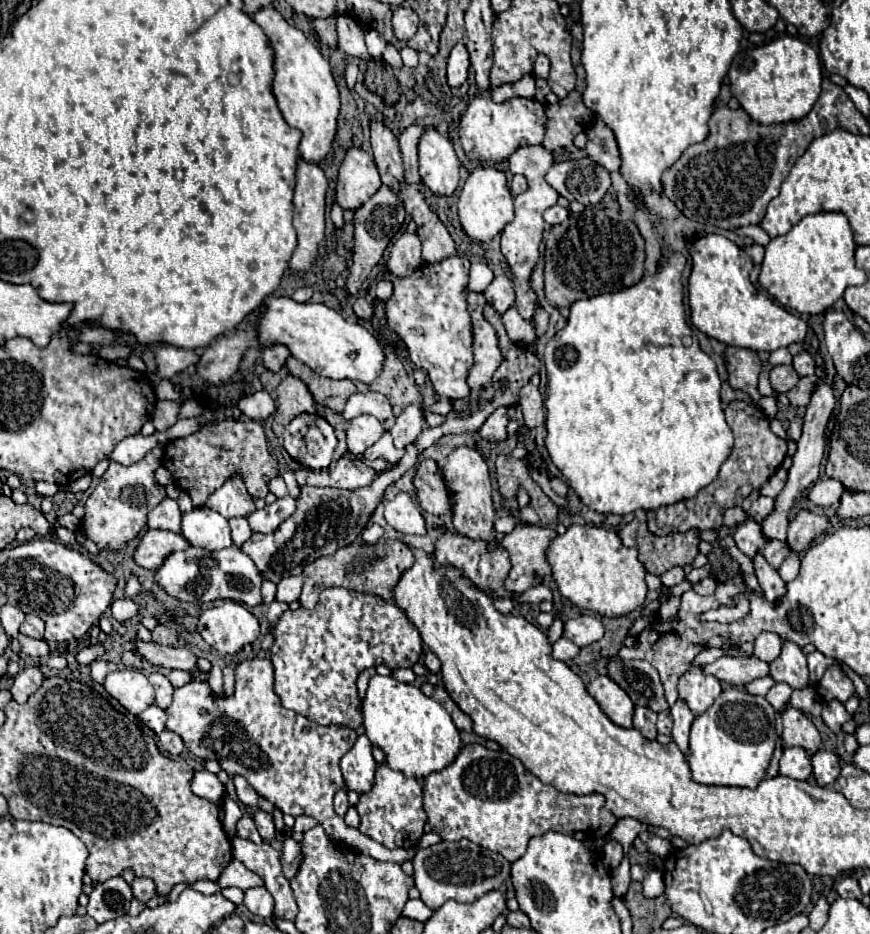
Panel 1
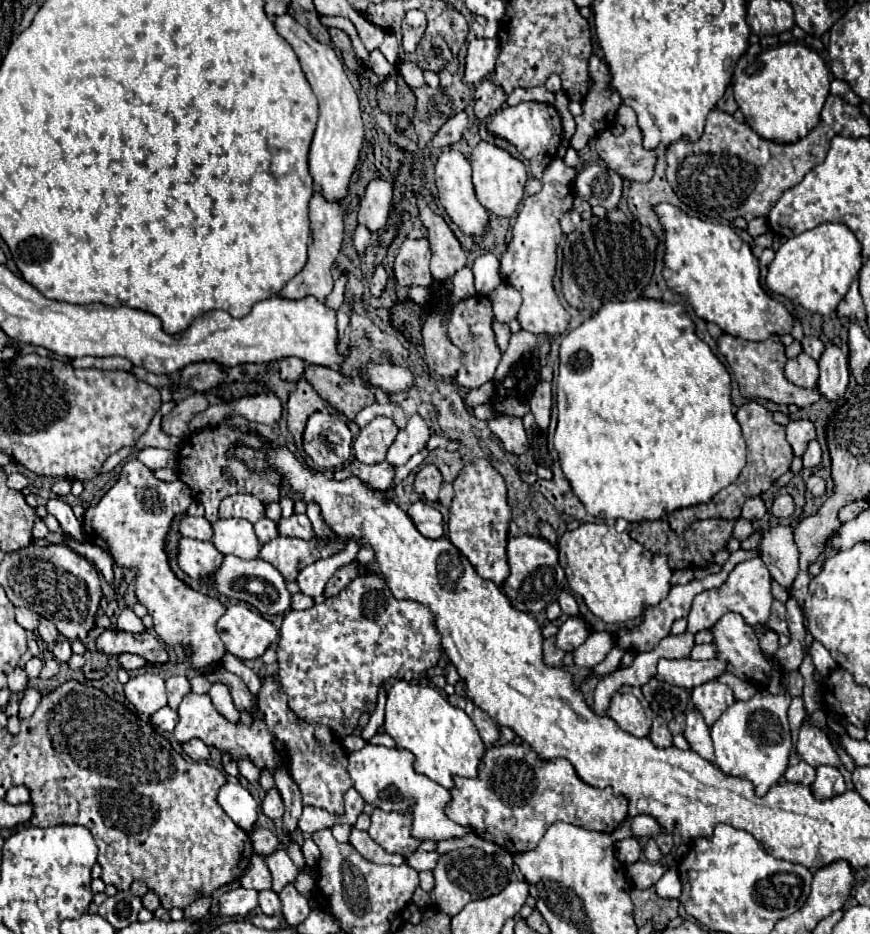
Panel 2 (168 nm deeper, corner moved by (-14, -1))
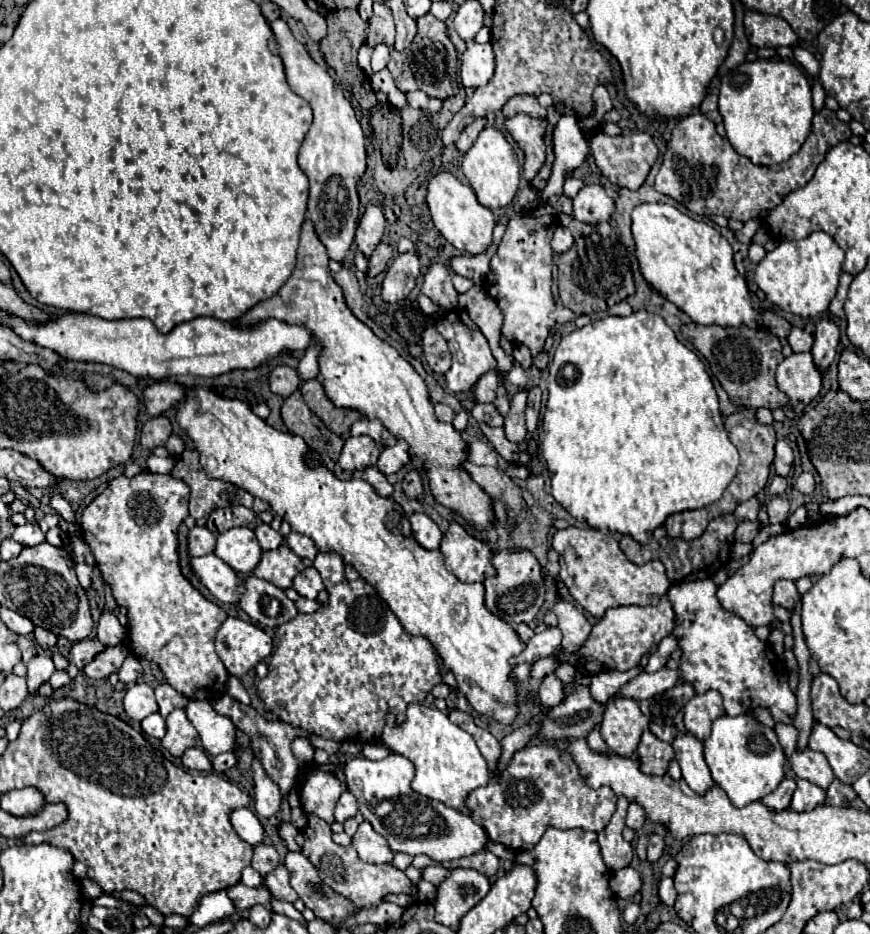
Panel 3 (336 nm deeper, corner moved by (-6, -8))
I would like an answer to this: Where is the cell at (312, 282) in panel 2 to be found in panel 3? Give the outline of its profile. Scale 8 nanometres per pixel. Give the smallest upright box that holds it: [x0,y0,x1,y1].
[238,218,494,530]

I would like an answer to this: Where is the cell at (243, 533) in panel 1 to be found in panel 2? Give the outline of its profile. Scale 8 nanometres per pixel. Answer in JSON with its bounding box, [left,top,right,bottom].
[254,517,280,545]

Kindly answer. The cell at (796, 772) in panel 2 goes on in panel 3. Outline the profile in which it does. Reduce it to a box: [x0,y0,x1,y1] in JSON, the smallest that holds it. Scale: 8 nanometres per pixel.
[762,778,796,810]

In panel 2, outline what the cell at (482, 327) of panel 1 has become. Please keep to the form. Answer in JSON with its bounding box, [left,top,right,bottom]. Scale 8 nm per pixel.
[448,295,502,389]

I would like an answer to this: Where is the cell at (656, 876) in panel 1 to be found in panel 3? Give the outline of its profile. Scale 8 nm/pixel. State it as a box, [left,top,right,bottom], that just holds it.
[658,878,676,906]

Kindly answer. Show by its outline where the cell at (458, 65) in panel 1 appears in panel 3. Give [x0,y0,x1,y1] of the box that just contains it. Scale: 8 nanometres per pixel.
[462,42,494,88]

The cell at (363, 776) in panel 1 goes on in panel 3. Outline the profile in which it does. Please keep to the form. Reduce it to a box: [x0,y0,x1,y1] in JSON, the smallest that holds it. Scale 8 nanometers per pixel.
[340,752,486,862]

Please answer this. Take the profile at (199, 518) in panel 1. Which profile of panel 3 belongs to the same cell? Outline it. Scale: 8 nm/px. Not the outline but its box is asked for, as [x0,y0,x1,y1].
[214,528,260,572]

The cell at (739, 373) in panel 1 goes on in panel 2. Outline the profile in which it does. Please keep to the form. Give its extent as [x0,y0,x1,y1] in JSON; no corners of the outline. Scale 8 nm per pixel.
[718,333,818,407]

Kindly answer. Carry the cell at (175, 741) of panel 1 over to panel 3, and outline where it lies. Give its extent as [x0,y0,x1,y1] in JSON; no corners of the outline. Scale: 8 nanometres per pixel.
[182,748,212,772]

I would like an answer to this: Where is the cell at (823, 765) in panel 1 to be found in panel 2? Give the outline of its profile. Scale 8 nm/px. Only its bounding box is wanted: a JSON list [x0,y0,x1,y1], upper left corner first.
[812,765,846,801]

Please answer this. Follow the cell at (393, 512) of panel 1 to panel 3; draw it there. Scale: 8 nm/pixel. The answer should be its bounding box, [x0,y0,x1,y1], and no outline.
[410,512,442,550]

